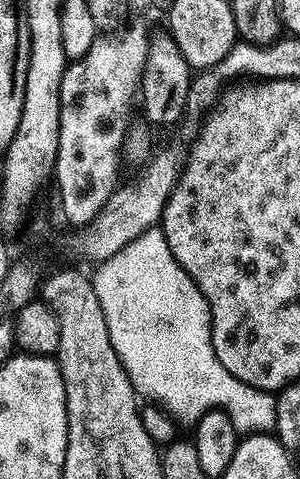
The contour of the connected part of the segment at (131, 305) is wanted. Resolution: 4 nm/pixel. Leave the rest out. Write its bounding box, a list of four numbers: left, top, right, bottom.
[91,226,276,434]

